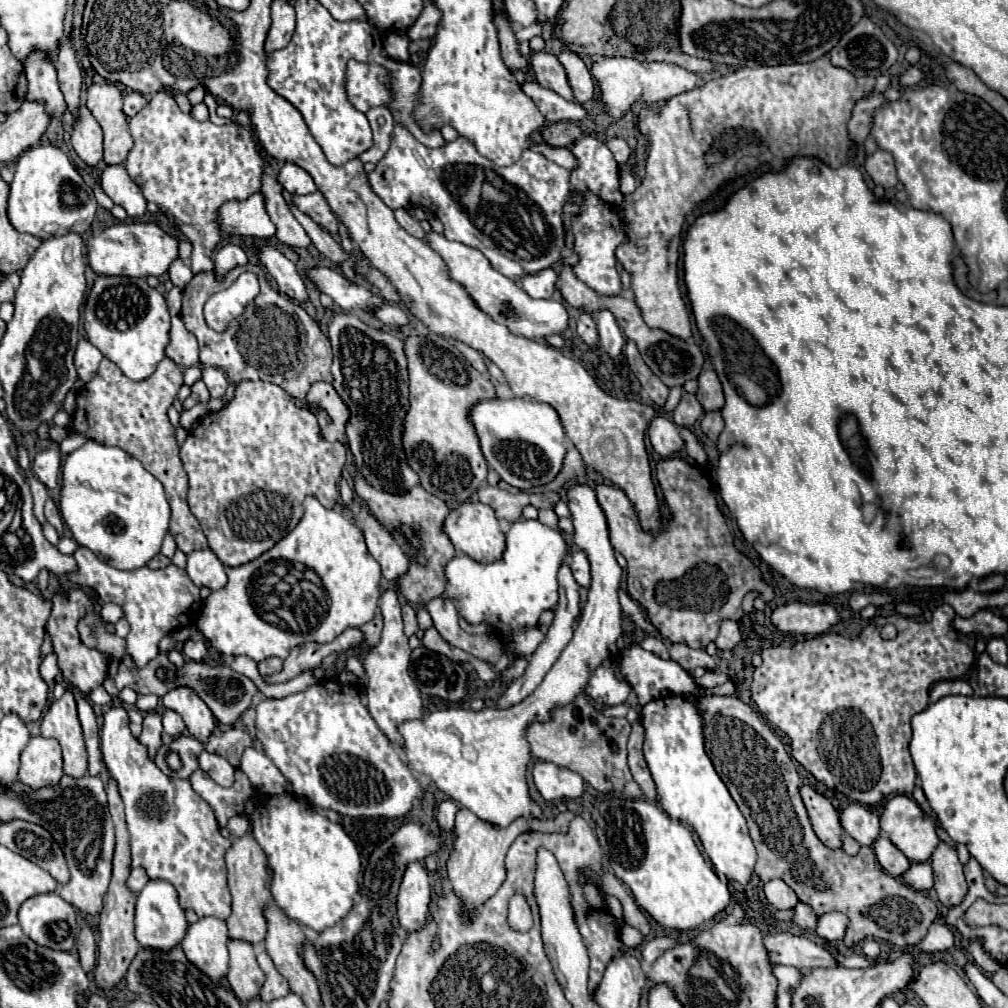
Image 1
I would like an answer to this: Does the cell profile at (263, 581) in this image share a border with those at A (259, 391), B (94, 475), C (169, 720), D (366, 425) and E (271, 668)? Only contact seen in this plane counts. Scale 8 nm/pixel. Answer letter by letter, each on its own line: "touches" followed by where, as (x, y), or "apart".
A: touches (289, 531)
B: apart
C: apart
D: apart
E: touches (271, 657)

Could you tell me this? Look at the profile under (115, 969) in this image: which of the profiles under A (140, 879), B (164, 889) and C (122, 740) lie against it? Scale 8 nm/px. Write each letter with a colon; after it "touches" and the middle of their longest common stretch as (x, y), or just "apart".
A: touches (126, 884)
B: touches (133, 924)
C: touches (124, 818)

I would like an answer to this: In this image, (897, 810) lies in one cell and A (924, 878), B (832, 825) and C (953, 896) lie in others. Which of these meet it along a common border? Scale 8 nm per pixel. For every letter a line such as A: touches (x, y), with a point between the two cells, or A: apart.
A: touches (919, 862)
B: apart
C: touches (934, 850)

